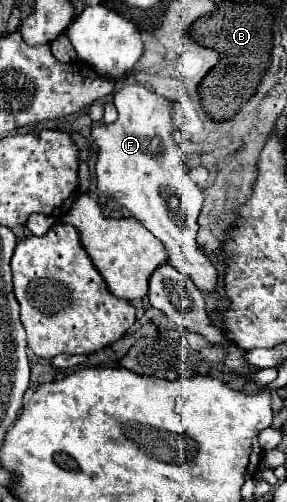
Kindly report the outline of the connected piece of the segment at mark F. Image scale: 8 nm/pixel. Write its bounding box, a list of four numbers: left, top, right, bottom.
[93,84,217,290]

